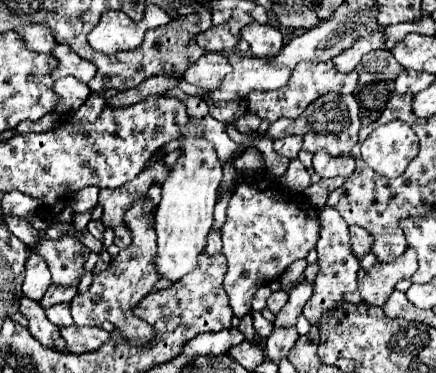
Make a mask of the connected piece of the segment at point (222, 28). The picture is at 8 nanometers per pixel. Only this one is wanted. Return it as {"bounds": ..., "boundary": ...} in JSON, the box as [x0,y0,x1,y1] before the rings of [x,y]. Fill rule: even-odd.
{"bounds":[196,24,240,54],"boundary":[[[228,24],[212,26],[212,28],[208,28],[206,32],[200,32],[200,34],[196,36],[196,42],[198,42],[206,52],[218,52],[218,54],[226,54],[226,52],[236,50],[238,40],[240,40],[240,38],[236,38],[236,36],[230,34]]]}

